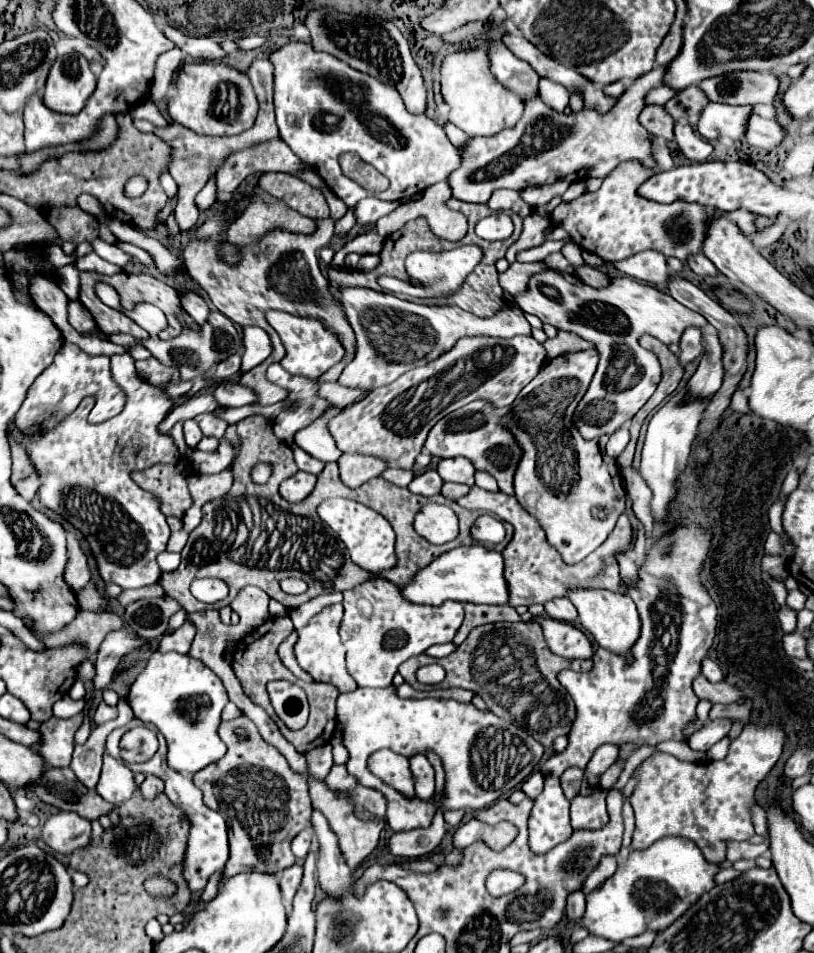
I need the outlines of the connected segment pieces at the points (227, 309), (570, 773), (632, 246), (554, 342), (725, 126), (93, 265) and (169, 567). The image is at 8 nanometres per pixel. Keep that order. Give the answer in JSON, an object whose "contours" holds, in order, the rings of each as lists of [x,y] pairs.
{"contours":[[[[240,199],[236,205],[228,207],[226,211],[220,211],[220,215],[208,215],[204,225],[198,225],[194,229],[196,241],[192,241],[184,249],[184,257],[186,257],[186,265],[188,265],[190,275],[208,293],[210,301],[214,303],[214,307],[220,313],[224,313],[228,319],[232,319],[238,325],[258,325],[270,335],[274,351],[256,369],[244,373],[240,377],[240,383],[256,391],[260,405],[274,405],[274,403],[284,401],[288,397],[288,389],[272,385],[264,377],[266,367],[284,357],[284,345],[282,345],[278,333],[268,325],[268,321],[264,317],[264,313],[268,309],[296,313],[296,317],[318,317],[318,321],[324,321],[324,325],[328,325],[328,329],[332,329],[332,333],[336,333],[340,337],[340,345],[344,345],[344,351],[346,351],[344,361],[340,361],[332,369],[328,369],[318,379],[318,383],[330,383],[330,381],[336,381],[340,377],[344,367],[356,355],[356,337],[354,337],[354,329],[350,327],[348,319],[344,317],[342,305],[338,301],[332,301],[332,293],[328,293],[330,283],[322,275],[320,265],[318,265],[318,251],[324,249],[334,237],[334,221],[330,217],[324,221],[318,221],[318,231],[314,235],[294,235],[294,233],[274,231],[274,233],[266,235],[260,243],[244,247],[242,249],[244,261],[238,267],[228,267],[216,255],[218,241],[226,237],[222,233],[222,223],[228,217],[242,213],[246,207],[248,207],[248,199]]],[[[578,767],[566,769],[566,773],[562,773],[562,777],[560,777],[560,785],[562,785],[564,795],[566,795],[568,799],[572,799],[572,797],[578,795],[578,791],[580,791],[580,783],[582,783],[582,775],[584,775],[584,773],[582,773]]],[[[638,161],[622,163],[602,181],[602,187],[596,193],[586,193],[566,205],[568,217],[562,221],[562,227],[582,249],[608,261],[622,261],[646,249],[658,249],[666,257],[686,261],[688,255],[702,249],[706,219],[710,213],[696,203],[674,201],[670,205],[660,205],[638,197],[636,189],[650,175],[652,171],[644,169]]],[[[558,331],[558,335],[556,335],[554,339],[546,339],[546,341],[544,341],[544,349],[546,349],[548,357],[554,359],[554,357],[560,357],[560,355],[566,355],[566,353],[572,353],[572,351],[592,349],[592,343],[580,339],[580,337],[574,335],[574,333]]],[[[708,103],[704,113],[700,113],[700,121],[696,125],[698,133],[714,141],[718,137],[730,137],[730,139],[742,139],[746,119],[750,117],[752,107],[734,107],[724,103]]],[[[90,253],[90,255],[82,257],[82,259],[78,259],[76,269],[78,269],[78,271],[98,271],[98,273],[102,273],[102,275],[112,275],[112,273],[122,271],[122,267],[116,267],[116,265],[104,261],[104,259],[98,257],[96,253]]],[[[165,550],[157,556],[156,560],[162,572],[170,572],[178,568],[181,562],[181,554]]]]}

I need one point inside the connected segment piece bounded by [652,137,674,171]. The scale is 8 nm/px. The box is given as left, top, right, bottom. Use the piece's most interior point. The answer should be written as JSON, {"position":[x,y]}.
{"position":[661,152]}

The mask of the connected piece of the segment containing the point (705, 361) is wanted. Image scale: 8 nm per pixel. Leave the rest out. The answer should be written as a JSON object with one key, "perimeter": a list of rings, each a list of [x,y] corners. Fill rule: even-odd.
{"perimeter":[[[704,333],[704,355],[702,361],[688,381],[688,389],[696,393],[696,401],[716,393],[724,381],[724,365],[722,365],[724,349],[716,333]]]}

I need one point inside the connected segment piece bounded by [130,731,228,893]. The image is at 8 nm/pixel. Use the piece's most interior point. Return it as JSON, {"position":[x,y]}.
{"position":[207,851]}

